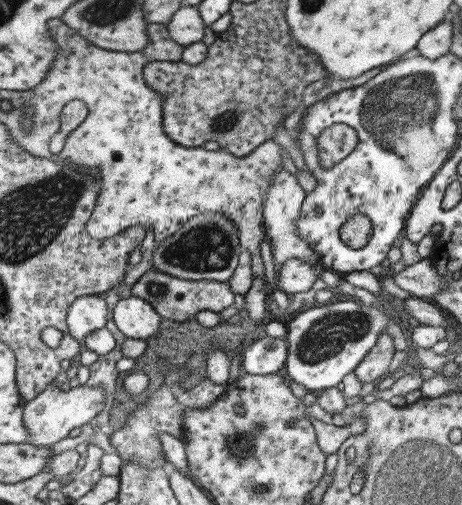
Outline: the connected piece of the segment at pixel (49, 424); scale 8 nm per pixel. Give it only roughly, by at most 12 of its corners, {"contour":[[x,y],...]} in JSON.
{"contour":[[51,381],[22,405],[27,444],[47,448],[106,410],[102,386]]}

